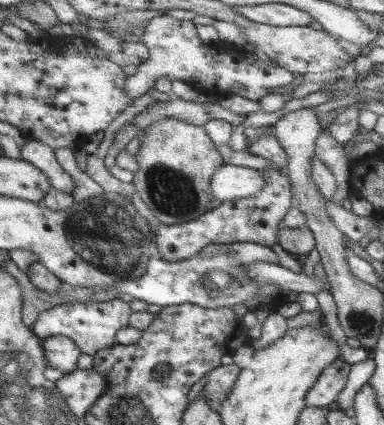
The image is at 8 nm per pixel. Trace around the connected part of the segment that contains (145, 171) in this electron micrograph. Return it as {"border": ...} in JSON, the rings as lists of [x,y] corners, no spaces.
{"border":[[[167,119],[153,123],[142,135],[141,147],[135,155],[139,169],[134,173],[132,183],[143,203],[151,209],[155,218],[167,225],[203,216],[205,205],[213,195],[211,179],[224,162],[204,127]]]}

